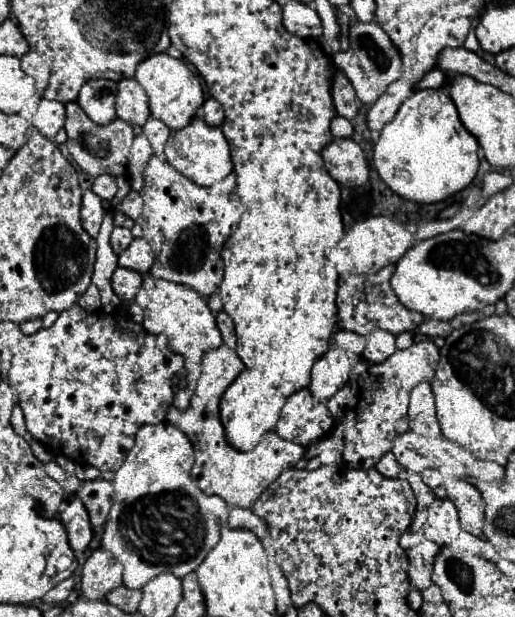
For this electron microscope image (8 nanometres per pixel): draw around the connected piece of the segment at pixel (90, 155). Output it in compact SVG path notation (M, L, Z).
M70 101L66 105L66 125L64 131L68 135L68 153L72 155L72 159L92 177L108 173L114 177L124 175L126 165L128 165L128 153L130 153L130 145L134 139L132 127L128 121L122 119L114 119L106 125L100 125L92 119L88 119L88 115L82 111L82 107L76 101Z

